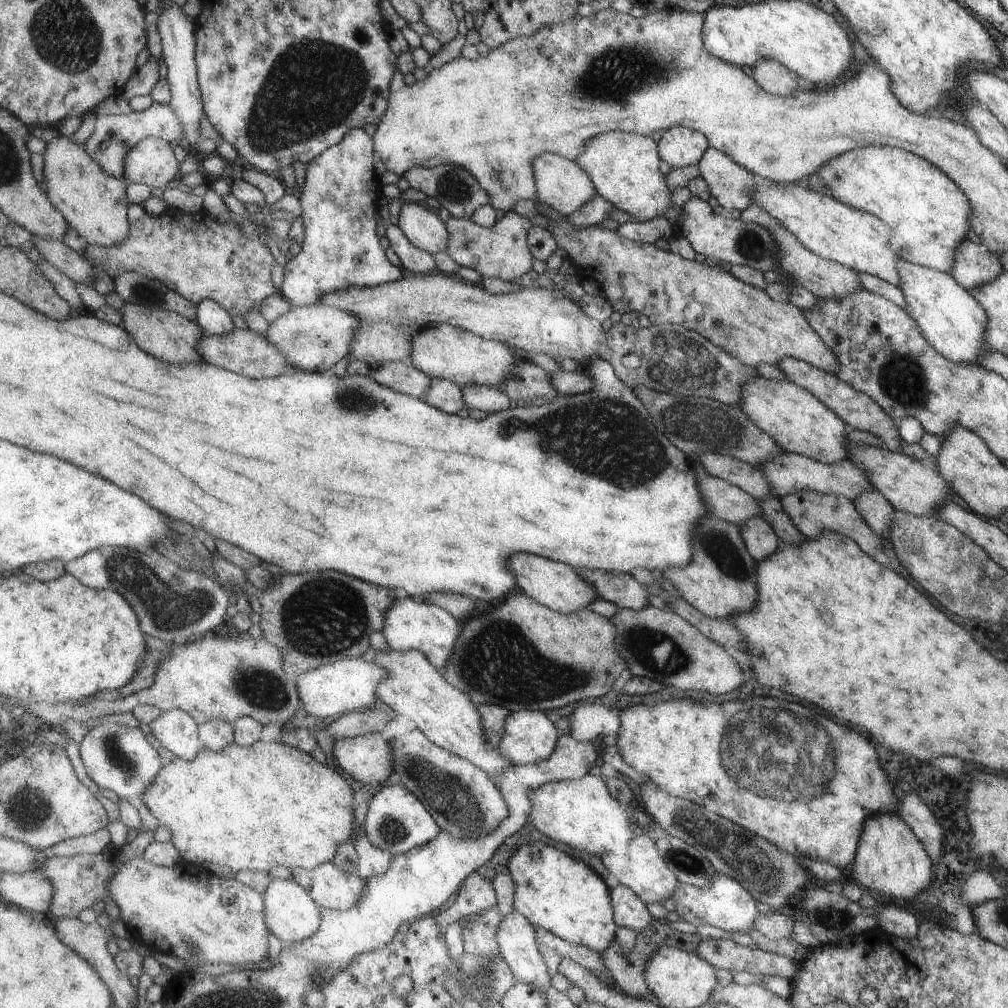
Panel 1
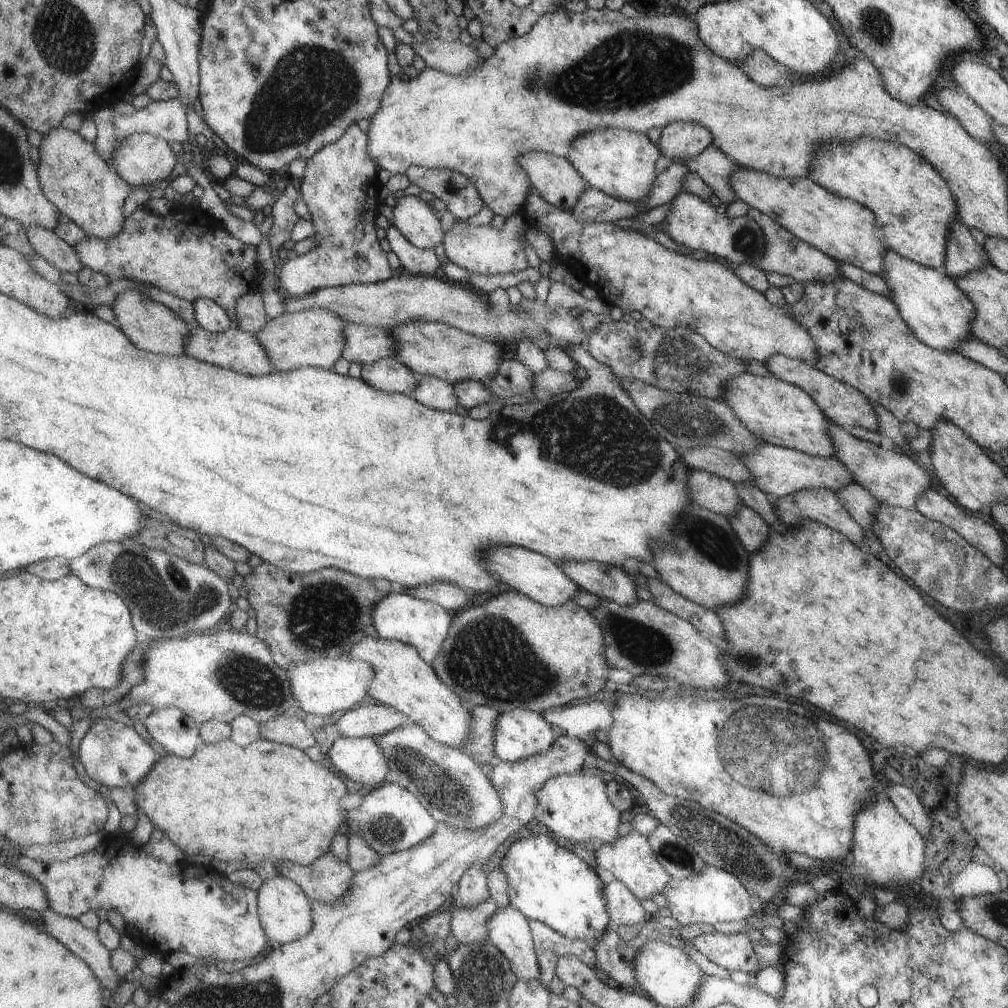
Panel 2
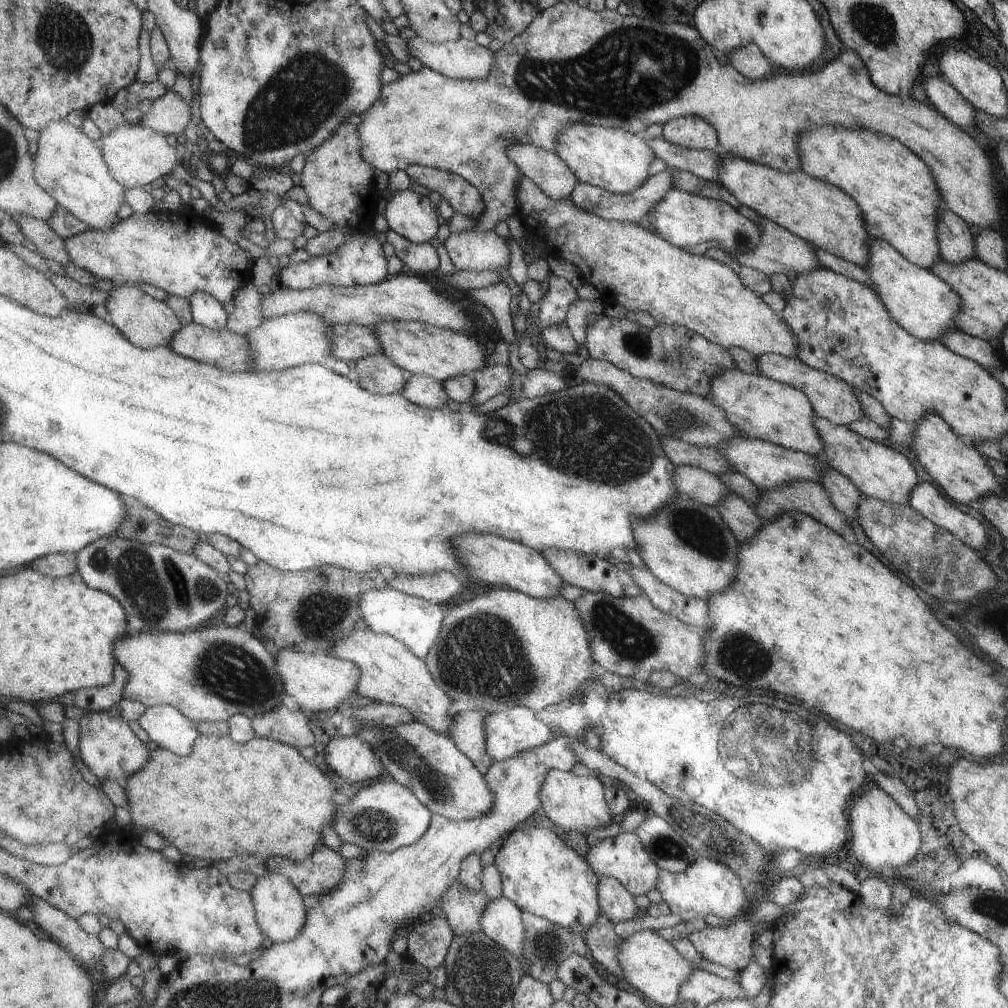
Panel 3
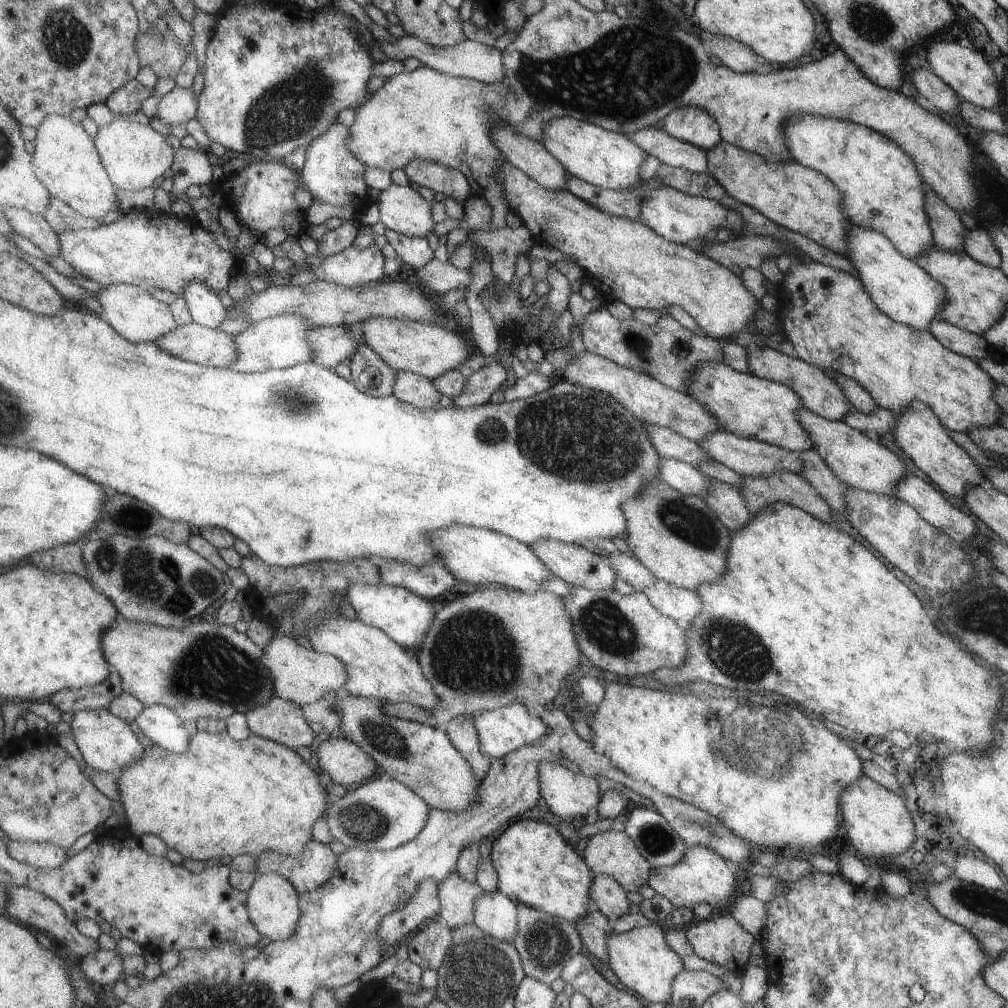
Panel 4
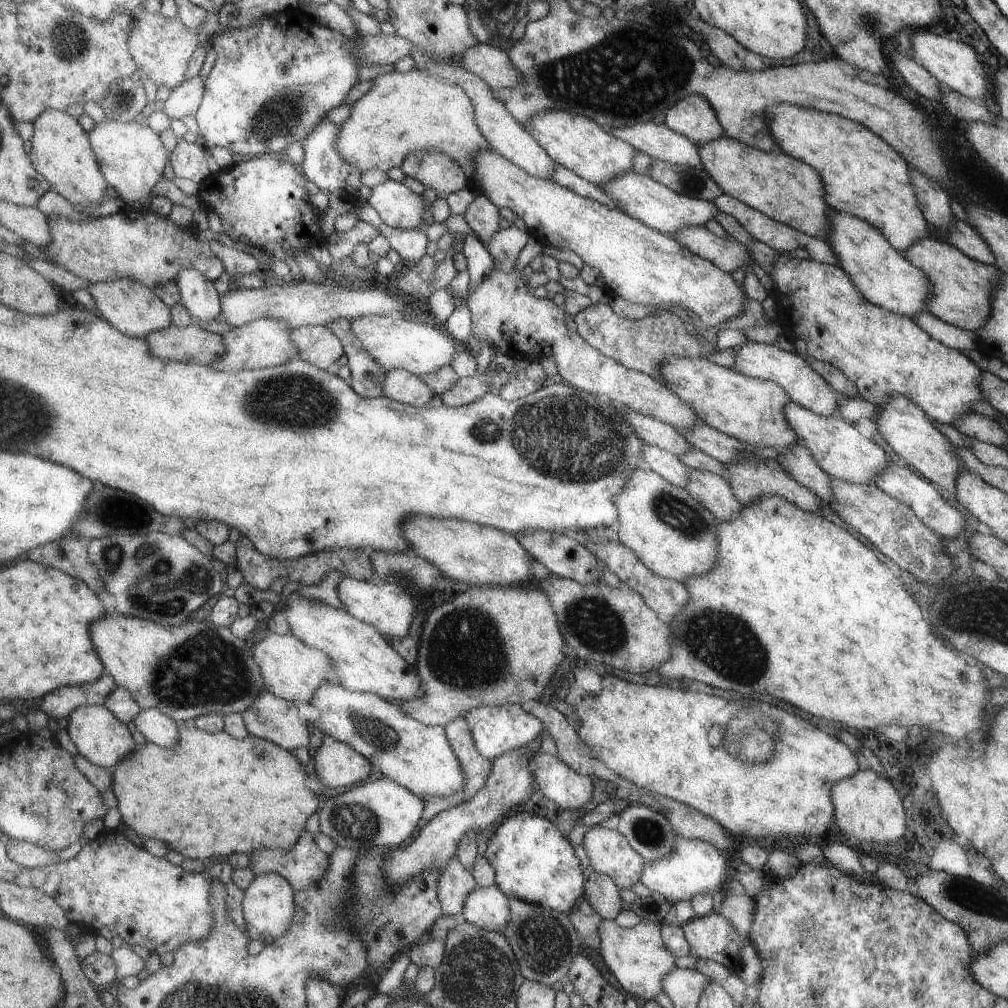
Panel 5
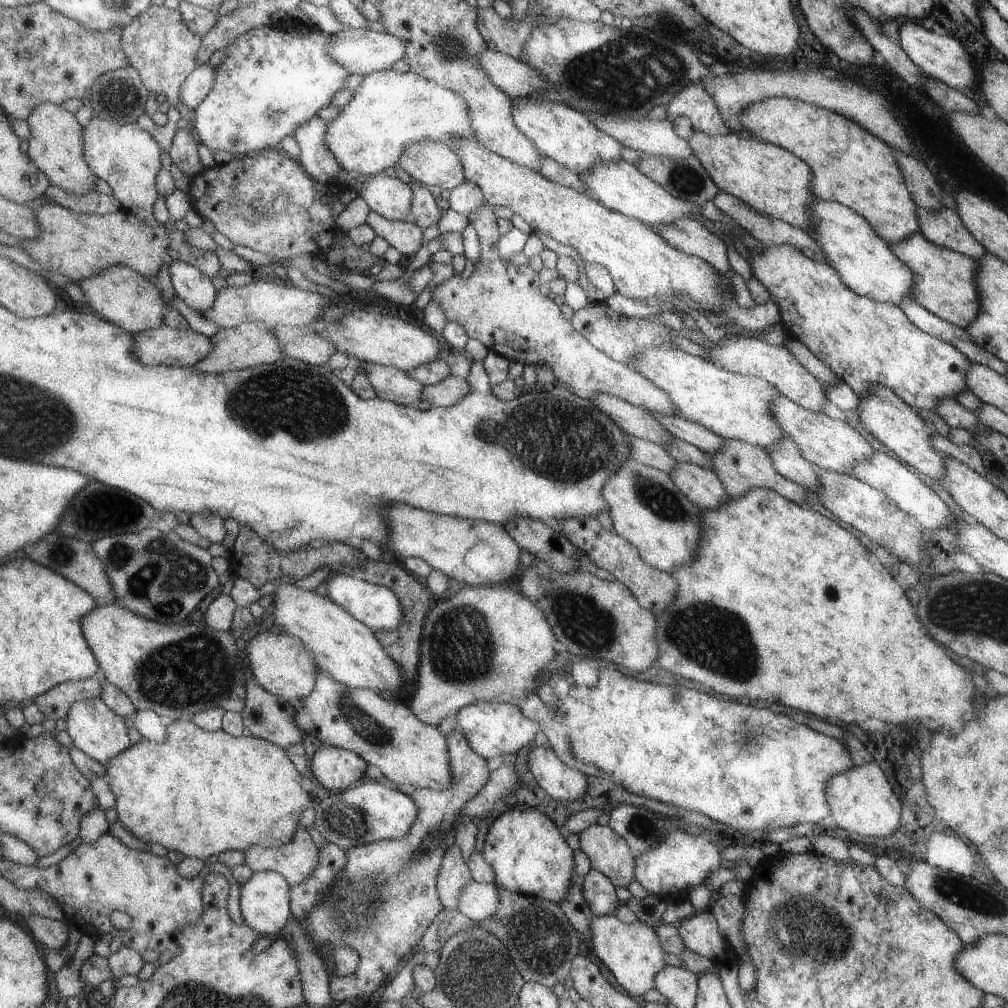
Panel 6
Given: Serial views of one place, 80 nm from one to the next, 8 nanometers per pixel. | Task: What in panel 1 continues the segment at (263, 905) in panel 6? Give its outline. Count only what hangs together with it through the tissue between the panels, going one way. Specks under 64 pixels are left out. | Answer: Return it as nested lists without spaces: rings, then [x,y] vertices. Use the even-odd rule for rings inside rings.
[[[273,879],[263,894],[265,925],[280,943],[296,943],[313,936],[321,926],[321,906],[300,883],[291,879]]]

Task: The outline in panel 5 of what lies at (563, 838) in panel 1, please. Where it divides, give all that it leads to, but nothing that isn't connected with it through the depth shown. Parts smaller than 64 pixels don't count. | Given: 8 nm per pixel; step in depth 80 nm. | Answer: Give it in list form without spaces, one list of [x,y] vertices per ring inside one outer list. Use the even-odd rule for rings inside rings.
[[[538,751],[533,762],[536,783],[541,794],[563,810],[577,810],[592,796],[593,782],[588,775],[577,774],[555,756]]]

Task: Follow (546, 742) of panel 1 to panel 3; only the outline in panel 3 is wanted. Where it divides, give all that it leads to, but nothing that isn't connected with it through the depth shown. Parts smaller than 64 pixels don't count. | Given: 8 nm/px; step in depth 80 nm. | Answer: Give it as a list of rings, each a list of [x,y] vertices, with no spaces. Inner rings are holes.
[[[523,704],[491,713],[485,719],[487,750],[491,758],[504,761],[549,740],[549,727],[535,713]]]

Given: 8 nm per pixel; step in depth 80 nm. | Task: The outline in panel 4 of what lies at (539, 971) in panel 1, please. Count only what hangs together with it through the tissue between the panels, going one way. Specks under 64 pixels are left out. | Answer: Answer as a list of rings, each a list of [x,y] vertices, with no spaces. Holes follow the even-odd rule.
[[[500,890],[487,892],[477,898],[475,925],[501,942],[515,942],[519,932],[518,905]]]

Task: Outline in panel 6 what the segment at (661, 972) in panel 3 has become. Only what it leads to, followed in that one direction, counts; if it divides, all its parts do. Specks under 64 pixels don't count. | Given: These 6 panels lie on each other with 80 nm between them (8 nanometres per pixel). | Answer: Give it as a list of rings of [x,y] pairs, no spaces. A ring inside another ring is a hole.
[[[606,914],[593,915],[588,925],[590,936],[586,942],[630,997],[640,999],[643,994],[655,988],[656,976],[665,966],[659,940],[649,928],[649,923],[639,924],[637,919],[627,924],[621,922],[615,914]]]

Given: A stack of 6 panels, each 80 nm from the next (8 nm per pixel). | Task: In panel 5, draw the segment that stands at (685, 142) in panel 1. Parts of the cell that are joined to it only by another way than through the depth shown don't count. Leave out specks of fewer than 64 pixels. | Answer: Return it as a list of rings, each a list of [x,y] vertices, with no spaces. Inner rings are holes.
[[[697,94],[685,96],[671,106],[665,112],[663,123],[696,145],[711,142],[724,134],[712,106]]]

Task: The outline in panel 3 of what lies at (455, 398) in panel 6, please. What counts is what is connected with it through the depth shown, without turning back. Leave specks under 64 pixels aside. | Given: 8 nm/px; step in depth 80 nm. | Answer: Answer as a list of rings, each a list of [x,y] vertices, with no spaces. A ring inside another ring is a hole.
[[[500,363],[485,365],[471,374],[476,384],[476,391],[470,400],[470,406],[474,408],[485,404],[495,394],[510,394],[509,382],[511,382],[511,367]]]

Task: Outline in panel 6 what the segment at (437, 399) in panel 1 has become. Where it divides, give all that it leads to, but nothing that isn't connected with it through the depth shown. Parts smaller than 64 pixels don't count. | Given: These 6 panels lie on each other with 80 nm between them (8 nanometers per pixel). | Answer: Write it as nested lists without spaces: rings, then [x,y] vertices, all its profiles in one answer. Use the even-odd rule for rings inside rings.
[[[369,363],[369,380],[373,382],[379,397],[413,407],[423,401],[423,392],[427,388],[403,370],[373,363]]]

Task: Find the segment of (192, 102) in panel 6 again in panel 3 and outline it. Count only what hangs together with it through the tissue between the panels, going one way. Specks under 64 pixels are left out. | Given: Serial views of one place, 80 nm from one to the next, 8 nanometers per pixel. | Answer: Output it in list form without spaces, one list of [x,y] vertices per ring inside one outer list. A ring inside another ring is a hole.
[[[169,89],[158,98],[152,109],[141,117],[138,125],[148,126],[150,129],[179,136],[187,130],[191,122],[191,106],[185,102],[185,97],[173,89]]]

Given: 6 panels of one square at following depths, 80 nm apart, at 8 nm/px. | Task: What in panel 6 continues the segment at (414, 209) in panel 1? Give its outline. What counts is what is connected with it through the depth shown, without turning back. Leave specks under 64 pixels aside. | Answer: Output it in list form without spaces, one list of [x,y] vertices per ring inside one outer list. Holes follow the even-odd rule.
[[[381,173],[362,185],[359,195],[367,200],[373,211],[393,222],[411,220],[413,190],[403,180]]]

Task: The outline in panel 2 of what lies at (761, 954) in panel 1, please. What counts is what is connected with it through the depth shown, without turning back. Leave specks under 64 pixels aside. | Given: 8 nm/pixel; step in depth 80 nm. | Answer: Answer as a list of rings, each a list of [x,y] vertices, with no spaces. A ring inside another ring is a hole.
[[[751,926],[752,928],[747,932],[734,932],[734,933],[720,933],[719,931],[701,933],[692,940],[692,944],[702,956],[705,956],[709,962],[714,962],[717,966],[725,968],[727,971],[742,971],[747,974],[754,972],[755,974],[760,970],[757,964],[757,958],[753,953],[751,947],[750,935],[753,928],[759,929],[759,926]]]

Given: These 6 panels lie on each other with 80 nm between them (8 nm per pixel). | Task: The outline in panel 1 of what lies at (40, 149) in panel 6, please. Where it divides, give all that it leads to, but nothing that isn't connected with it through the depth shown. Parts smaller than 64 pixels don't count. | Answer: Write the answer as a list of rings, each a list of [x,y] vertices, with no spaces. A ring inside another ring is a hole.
[[[62,134],[46,143],[43,158],[43,183],[51,202],[66,216],[69,226],[88,244],[110,247],[129,236],[129,182],[125,178],[117,178],[104,171],[85,145],[69,140]]]

